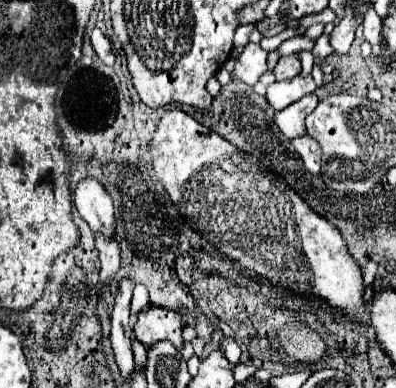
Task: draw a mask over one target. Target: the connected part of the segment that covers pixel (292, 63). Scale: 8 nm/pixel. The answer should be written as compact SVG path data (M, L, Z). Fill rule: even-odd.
M288 55L288 57L280 57L278 65L274 67L274 75L276 81L284 81L284 79L292 79L296 75L300 75L300 61L296 55Z

